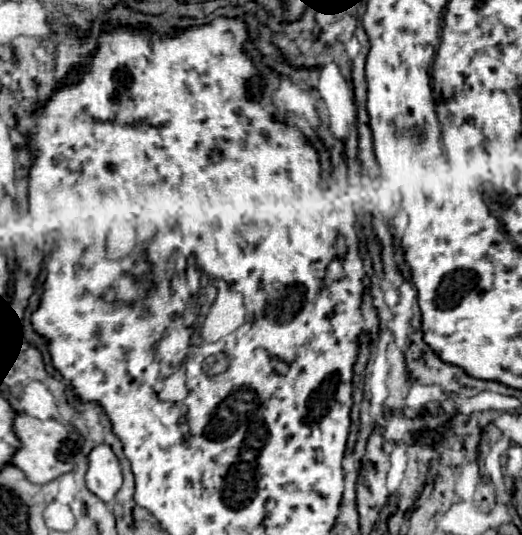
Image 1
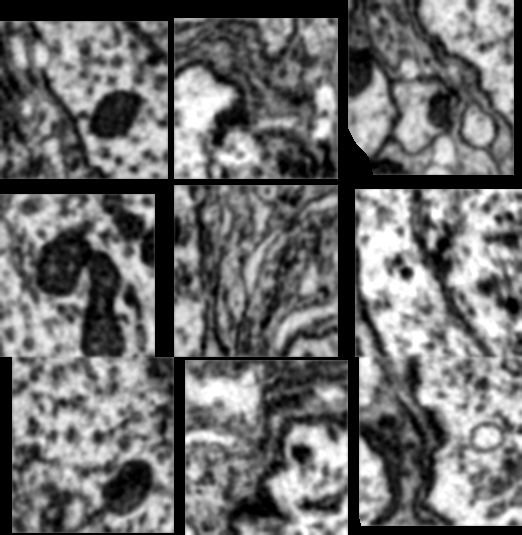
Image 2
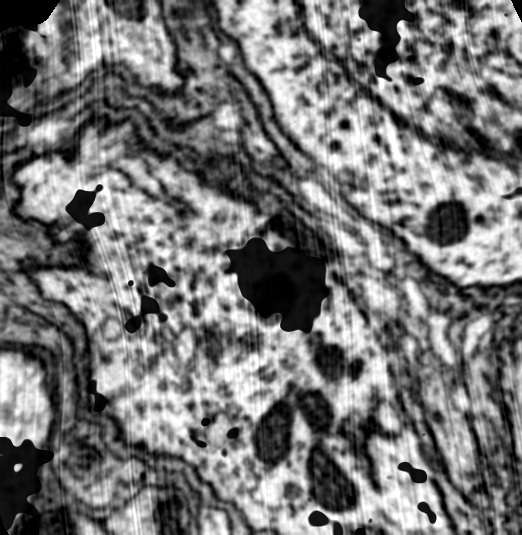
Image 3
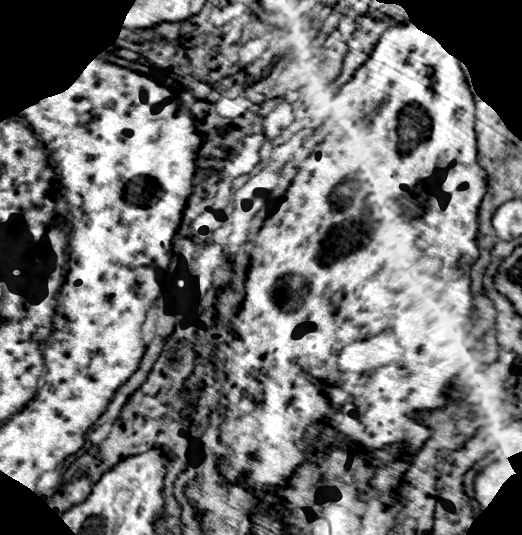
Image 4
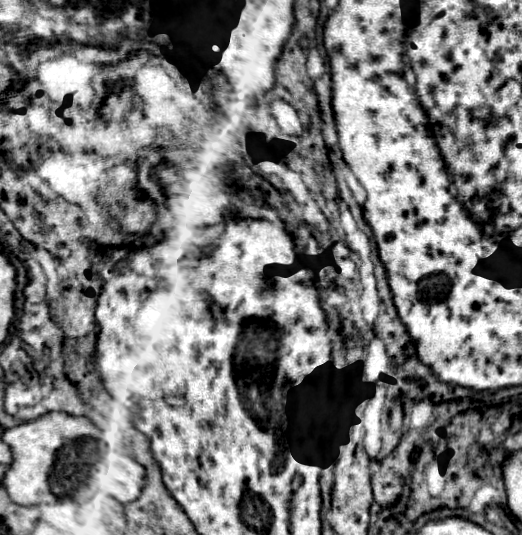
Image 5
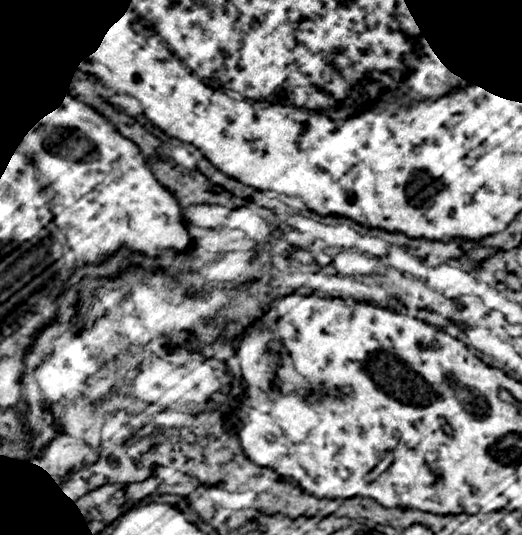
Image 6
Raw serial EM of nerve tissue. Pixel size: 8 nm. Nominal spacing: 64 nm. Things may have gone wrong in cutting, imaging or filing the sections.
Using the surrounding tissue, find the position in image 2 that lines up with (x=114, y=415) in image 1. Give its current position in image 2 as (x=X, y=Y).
(x=473, y=73)

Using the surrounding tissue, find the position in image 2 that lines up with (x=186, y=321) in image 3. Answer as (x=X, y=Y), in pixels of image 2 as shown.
(x=40, y=477)

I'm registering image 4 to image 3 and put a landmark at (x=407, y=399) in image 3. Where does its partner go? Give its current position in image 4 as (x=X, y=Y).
(x=320, y=129)

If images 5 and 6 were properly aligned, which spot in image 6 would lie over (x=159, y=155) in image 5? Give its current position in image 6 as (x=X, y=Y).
(x=158, y=334)

